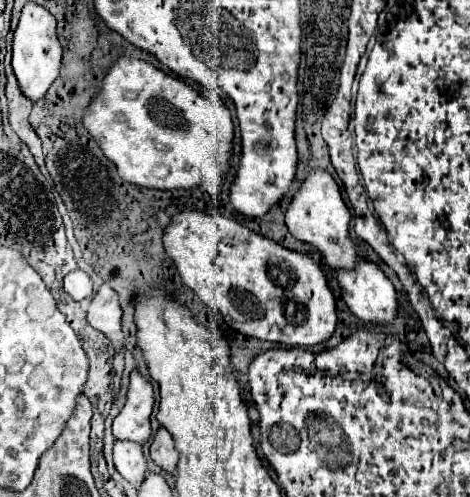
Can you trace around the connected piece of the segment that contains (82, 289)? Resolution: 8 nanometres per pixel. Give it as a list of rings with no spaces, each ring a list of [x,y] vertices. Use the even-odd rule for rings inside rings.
[[[74,270],[70,274],[66,274],[64,278],[64,290],[76,300],[84,300],[84,298],[90,298],[92,296],[92,280],[86,272],[82,270]]]

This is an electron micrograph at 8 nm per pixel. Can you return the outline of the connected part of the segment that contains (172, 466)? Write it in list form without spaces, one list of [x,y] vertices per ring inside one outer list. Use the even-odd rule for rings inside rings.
[[[160,428],[152,446],[150,446],[150,458],[168,474],[176,474],[178,464],[178,452],[174,448],[174,440],[166,428]]]

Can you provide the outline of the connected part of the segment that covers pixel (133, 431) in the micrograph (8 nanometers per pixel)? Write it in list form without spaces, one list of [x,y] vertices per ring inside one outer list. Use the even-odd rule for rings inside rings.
[[[134,370],[130,376],[130,390],[128,390],[126,406],[116,416],[114,426],[112,426],[114,438],[146,444],[152,434],[152,428],[150,428],[152,406],[154,406],[152,386],[148,380],[140,376],[138,370]]]

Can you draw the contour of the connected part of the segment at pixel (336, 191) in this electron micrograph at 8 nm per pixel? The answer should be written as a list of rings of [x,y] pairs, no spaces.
[[[320,168],[312,170],[286,210],[286,226],[290,234],[296,240],[314,246],[330,268],[354,270],[358,256],[356,256],[356,246],[348,236],[348,224],[350,224],[350,210],[342,202],[340,188],[334,182],[334,178],[326,170]]]

